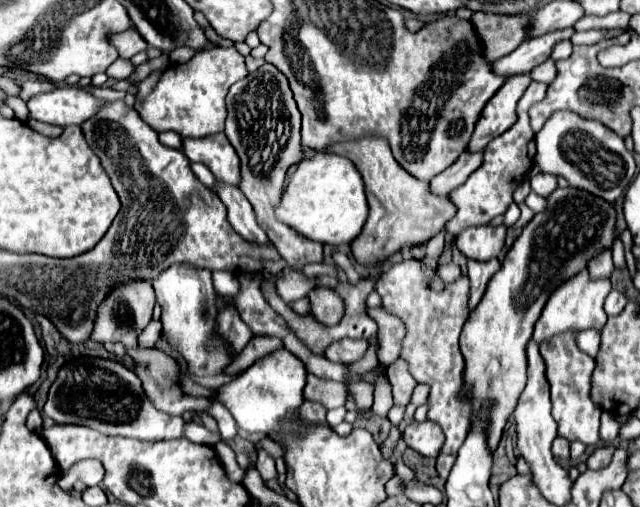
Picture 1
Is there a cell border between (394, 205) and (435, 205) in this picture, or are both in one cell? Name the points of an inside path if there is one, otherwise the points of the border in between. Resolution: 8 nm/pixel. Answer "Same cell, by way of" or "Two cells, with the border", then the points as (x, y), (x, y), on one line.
Same cell, by way of (415, 211)

